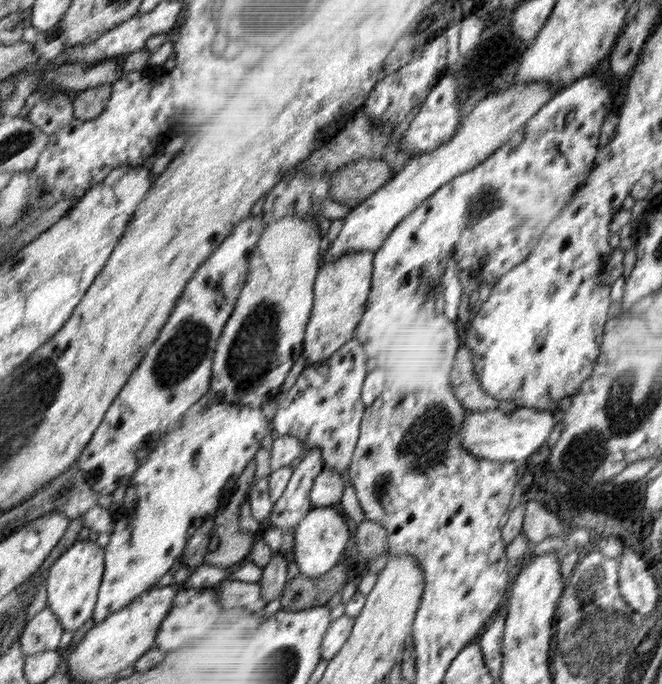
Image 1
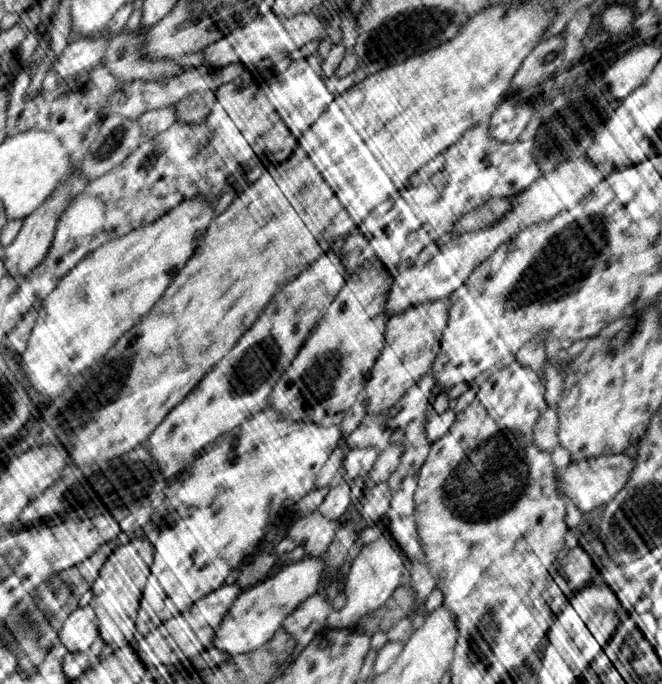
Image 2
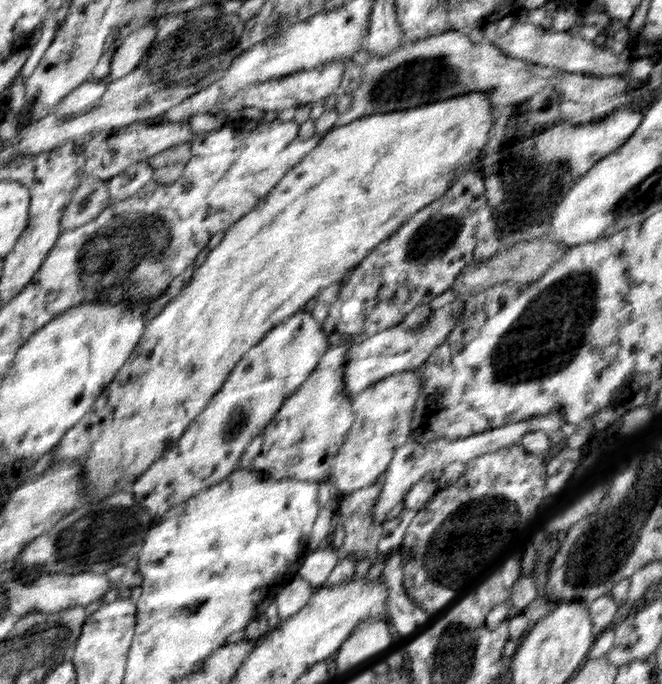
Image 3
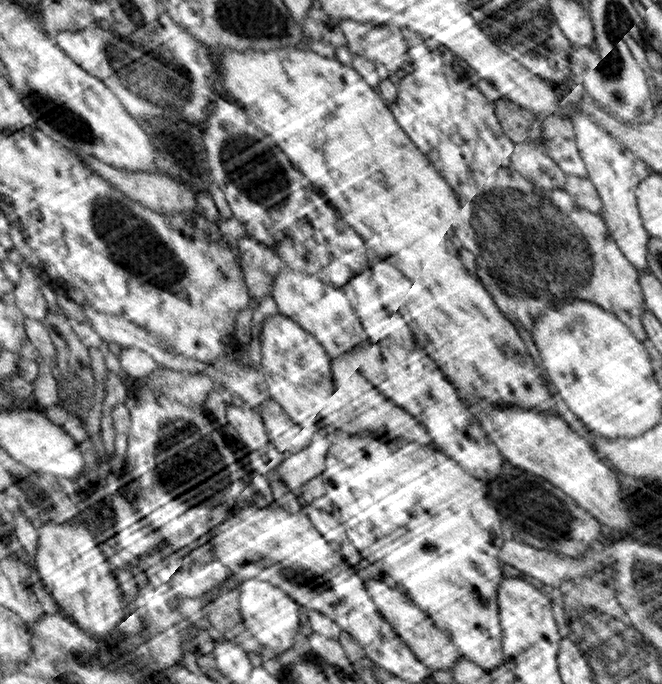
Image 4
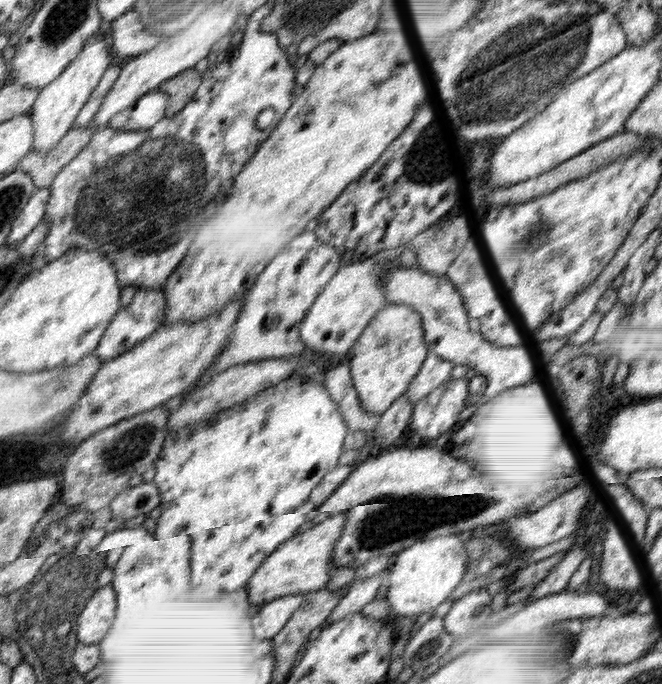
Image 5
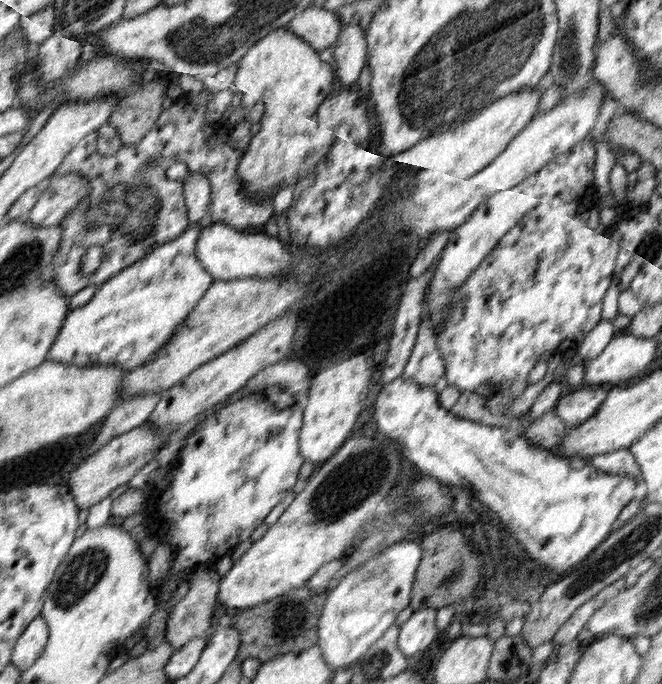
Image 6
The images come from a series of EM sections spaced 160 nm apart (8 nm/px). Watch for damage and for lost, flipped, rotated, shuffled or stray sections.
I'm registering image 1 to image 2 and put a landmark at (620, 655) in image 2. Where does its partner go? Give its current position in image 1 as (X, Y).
(579, 597)

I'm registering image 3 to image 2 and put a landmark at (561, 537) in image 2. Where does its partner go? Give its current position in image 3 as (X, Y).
(519, 569)

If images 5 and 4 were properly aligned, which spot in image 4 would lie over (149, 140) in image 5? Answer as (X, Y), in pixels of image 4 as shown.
(522, 194)

